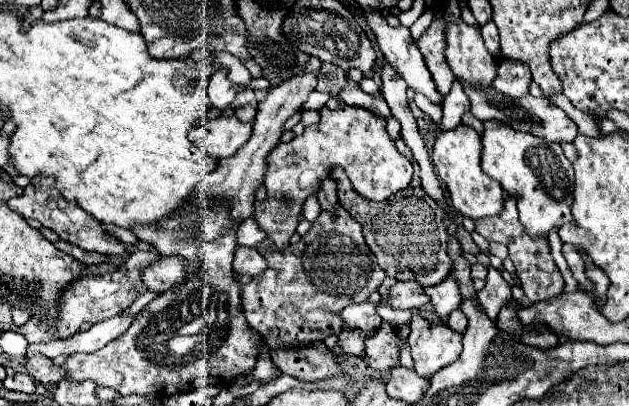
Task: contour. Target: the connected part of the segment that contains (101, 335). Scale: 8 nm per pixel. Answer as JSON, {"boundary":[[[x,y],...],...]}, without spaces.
{"boundary":[[[120,312],[120,316],[112,316],[108,320],[102,320],[94,324],[86,332],[78,332],[66,340],[52,340],[52,342],[42,342],[42,344],[28,344],[28,352],[42,352],[48,358],[56,358],[62,354],[74,354],[74,352],[96,352],[104,348],[108,342],[116,340],[122,336],[130,326],[136,314]]]}

